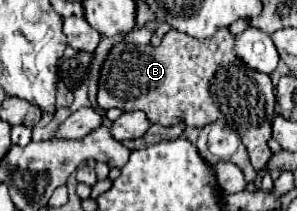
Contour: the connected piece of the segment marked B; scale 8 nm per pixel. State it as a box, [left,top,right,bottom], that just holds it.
[99,29,275,171]

